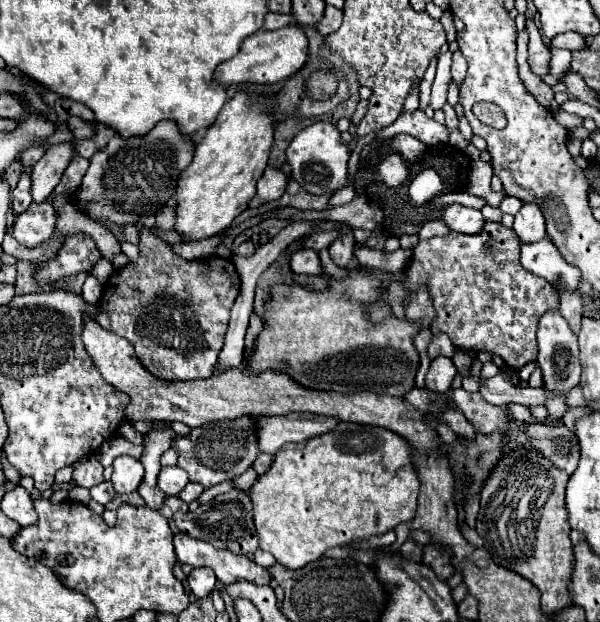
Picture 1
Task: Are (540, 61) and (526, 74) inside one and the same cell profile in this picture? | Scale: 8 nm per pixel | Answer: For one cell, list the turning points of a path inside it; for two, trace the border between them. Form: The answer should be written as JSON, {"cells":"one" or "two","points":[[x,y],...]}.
{"cells":"two","points":[[526,27],[529,32],[529,42],[527,45],[527,61],[530,65],[530,70],[532,70],[534,74],[541,76]]}

